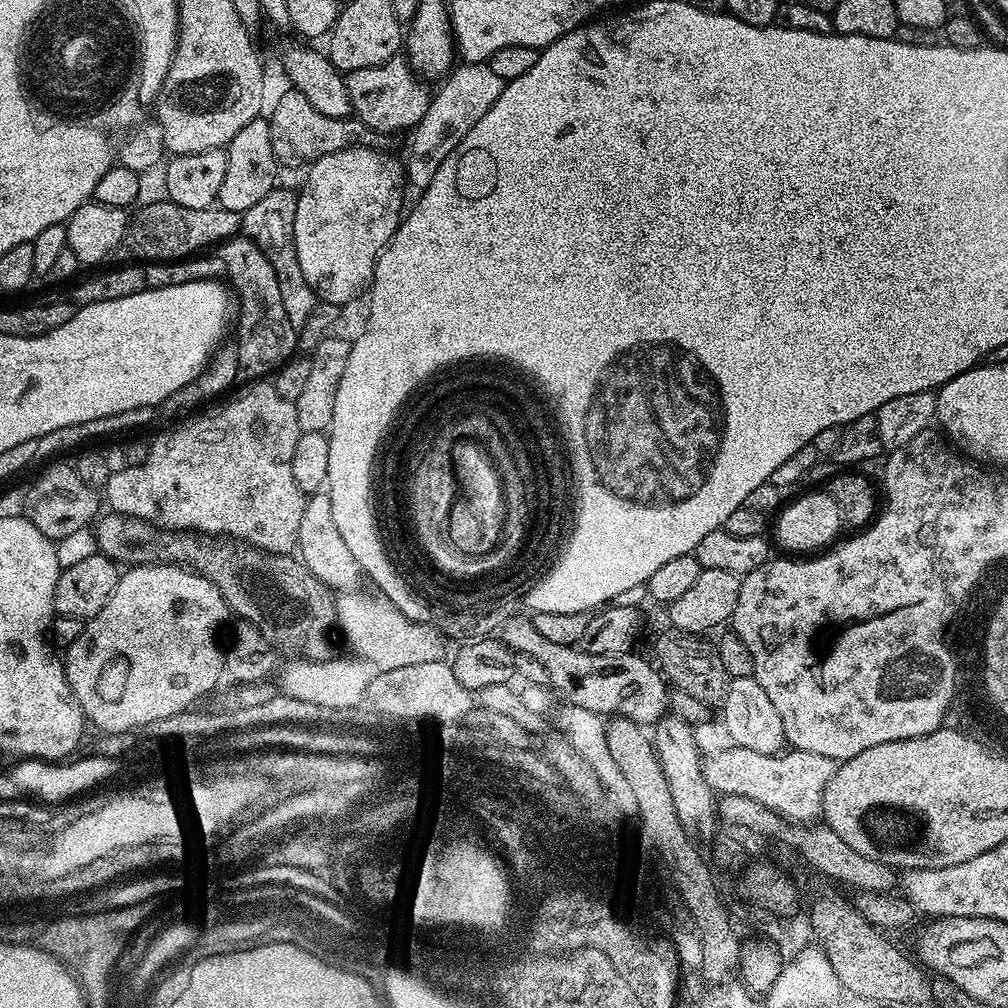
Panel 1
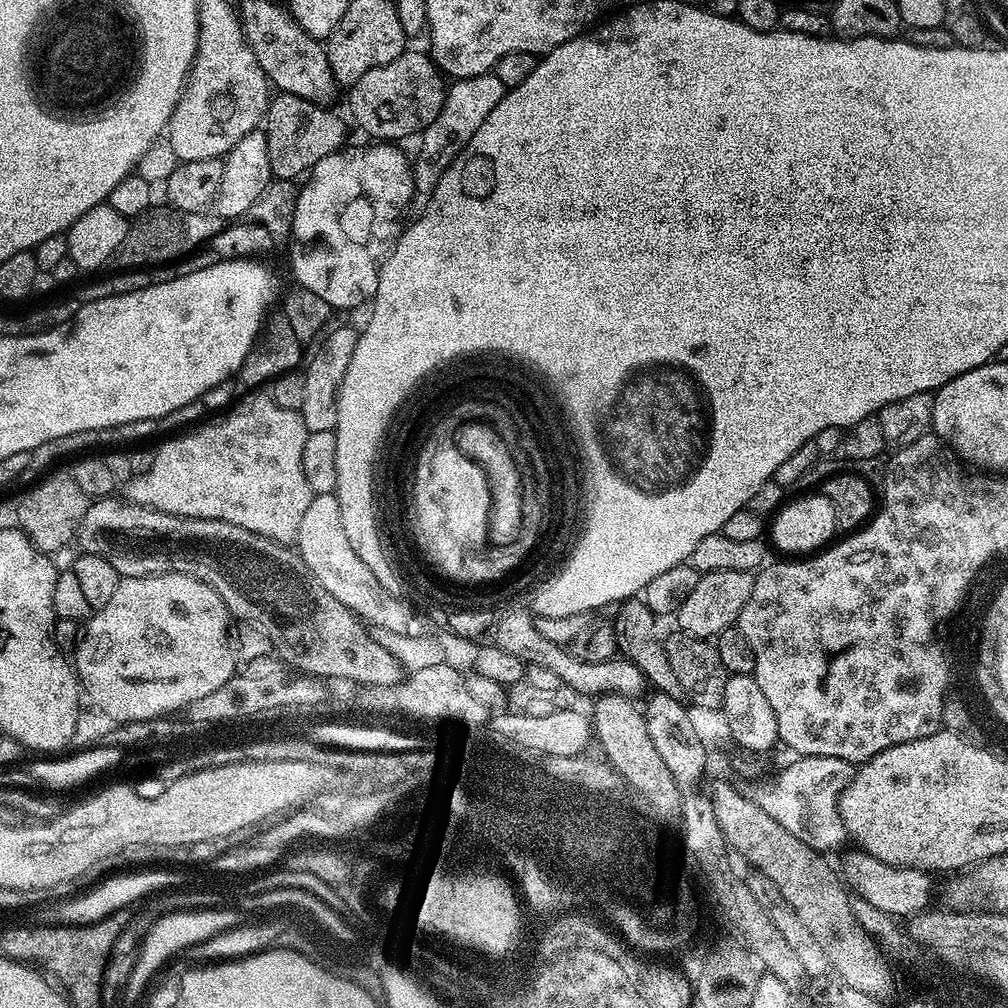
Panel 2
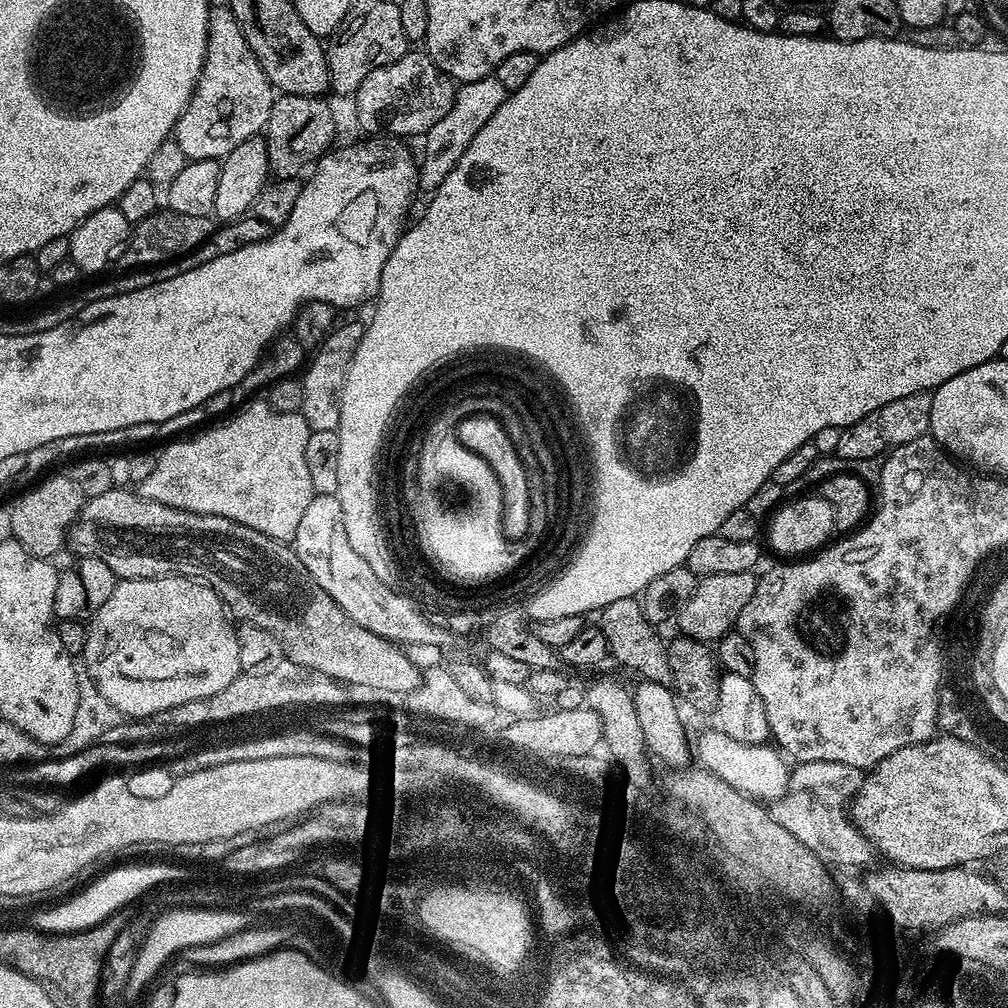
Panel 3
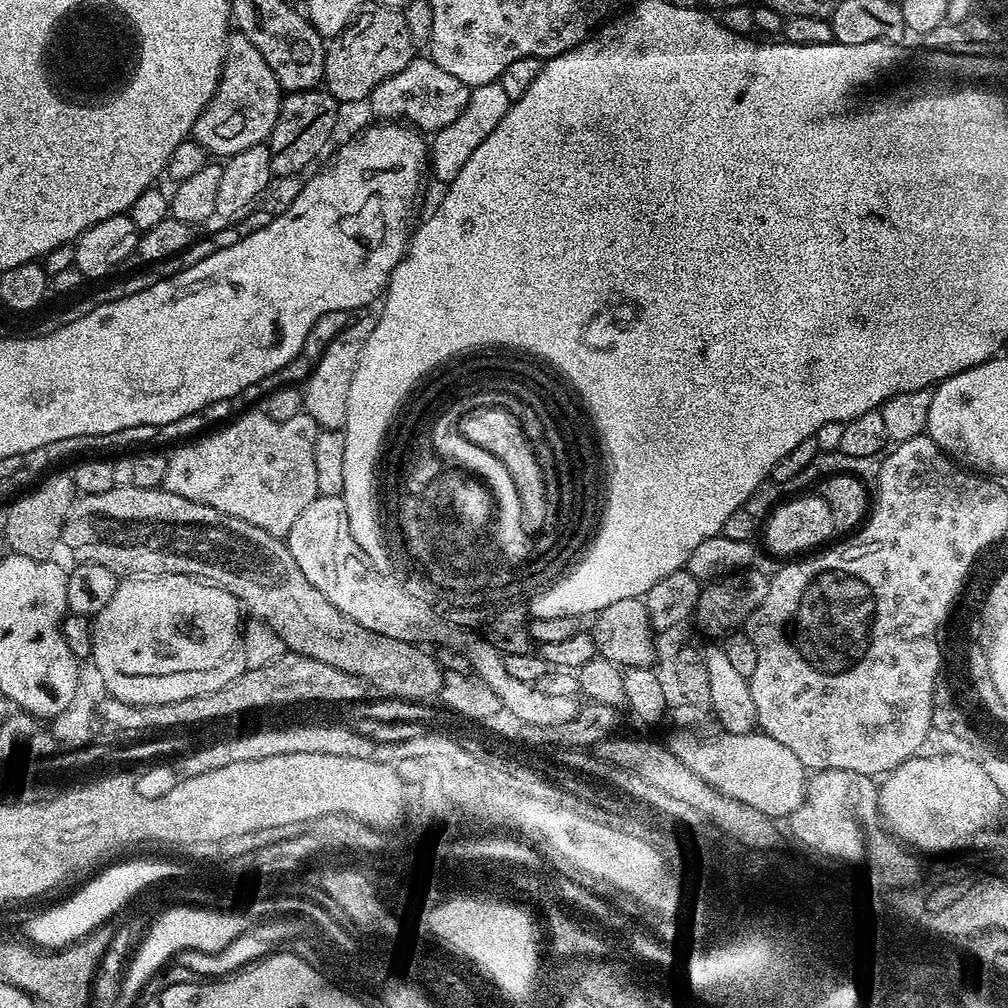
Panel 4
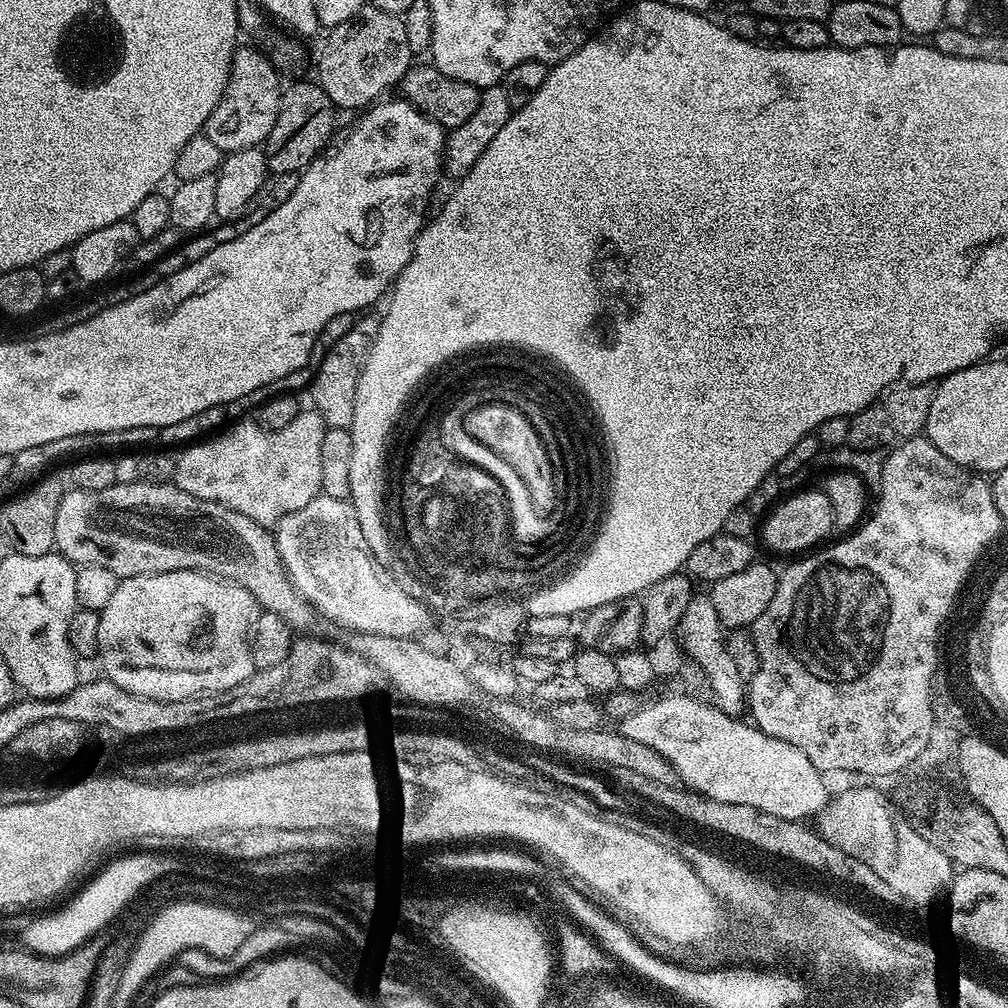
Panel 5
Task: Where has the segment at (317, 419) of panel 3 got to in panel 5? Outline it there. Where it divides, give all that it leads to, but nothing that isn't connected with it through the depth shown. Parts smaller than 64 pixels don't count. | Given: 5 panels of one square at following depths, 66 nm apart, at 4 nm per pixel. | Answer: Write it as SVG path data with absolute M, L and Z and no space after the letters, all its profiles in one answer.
M364 314L355 321L353 329L334 344L322 358L322 366L314 369L310 393L312 392L311 407L324 420L329 428L351 429L354 418L354 396L358 390L358 378L364 363L365 355L370 347L370 338L376 337L380 329L381 317Z

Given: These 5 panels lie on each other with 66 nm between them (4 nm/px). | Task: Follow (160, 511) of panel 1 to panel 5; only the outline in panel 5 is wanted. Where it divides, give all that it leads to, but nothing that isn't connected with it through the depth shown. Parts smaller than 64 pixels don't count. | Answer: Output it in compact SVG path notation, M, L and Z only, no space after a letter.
M301 410L290 426L273 432L255 419L241 419L211 438L189 443L188 449L175 457L174 483L194 498L218 502L254 522L275 526L286 514L302 510L306 502L321 495L325 427L314 410Z

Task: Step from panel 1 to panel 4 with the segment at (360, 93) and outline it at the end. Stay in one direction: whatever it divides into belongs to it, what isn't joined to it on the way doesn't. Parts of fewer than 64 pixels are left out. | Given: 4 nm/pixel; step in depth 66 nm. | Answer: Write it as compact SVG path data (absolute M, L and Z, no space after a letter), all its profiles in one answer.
M413 58L413 60L398 70L398 74L394 74L382 81L372 91L370 97L370 105L372 104L373 117L379 118L384 122L407 122L411 127L419 130L424 134L435 134L448 126L465 110L467 100L471 96L472 89L465 86L462 82L458 82L458 78L452 77L446 70L442 70L442 66L438 66L431 58Z

